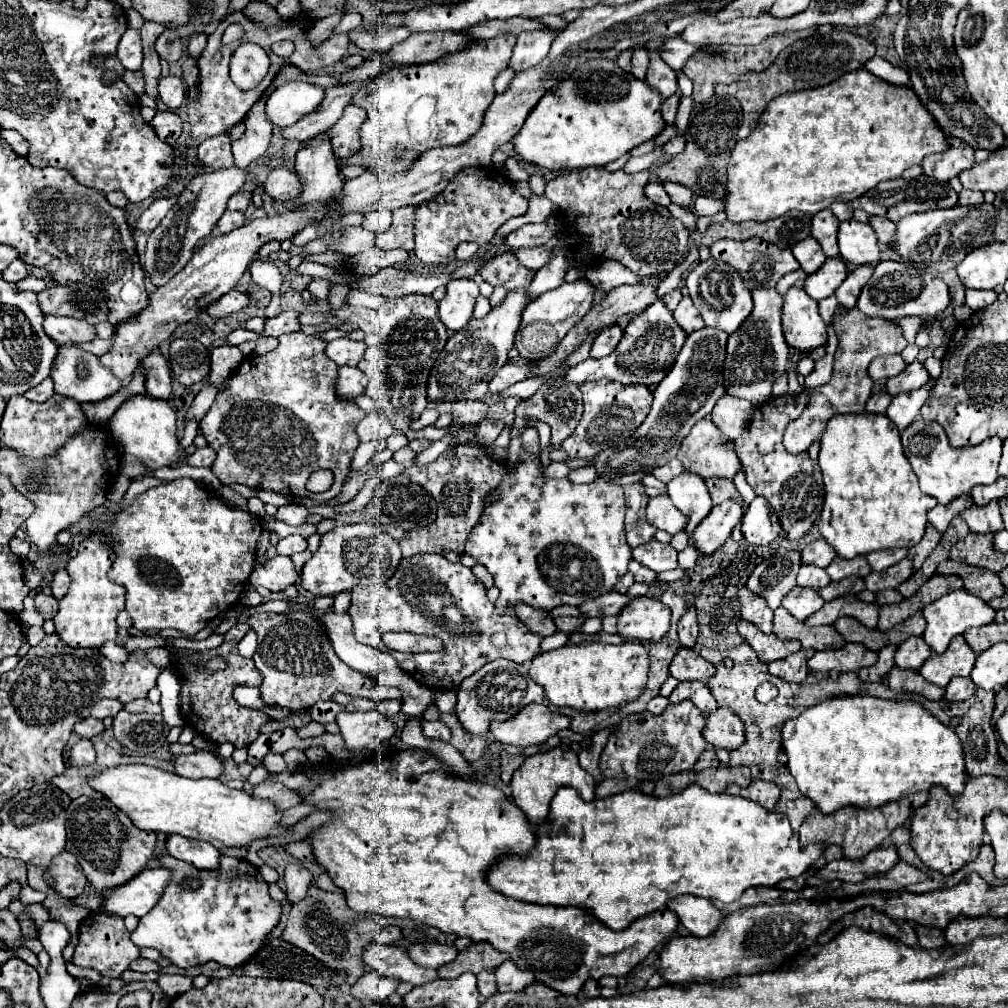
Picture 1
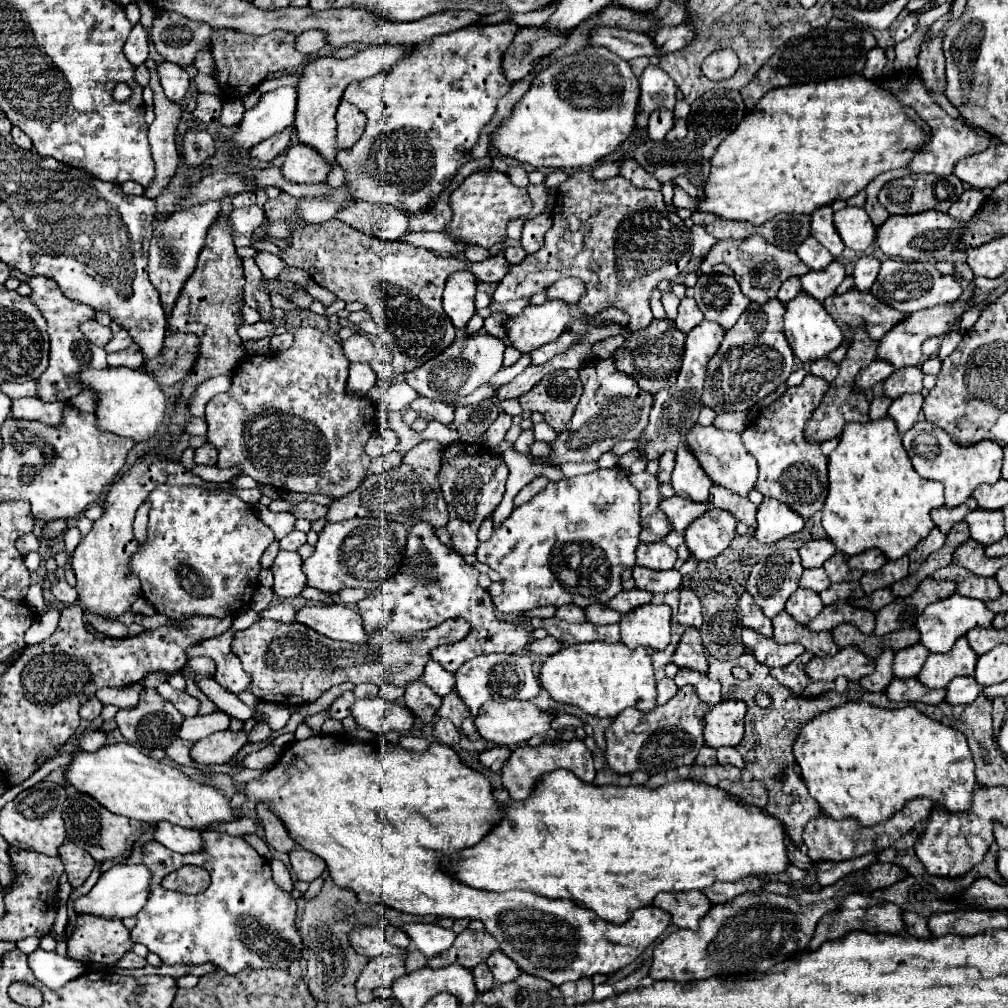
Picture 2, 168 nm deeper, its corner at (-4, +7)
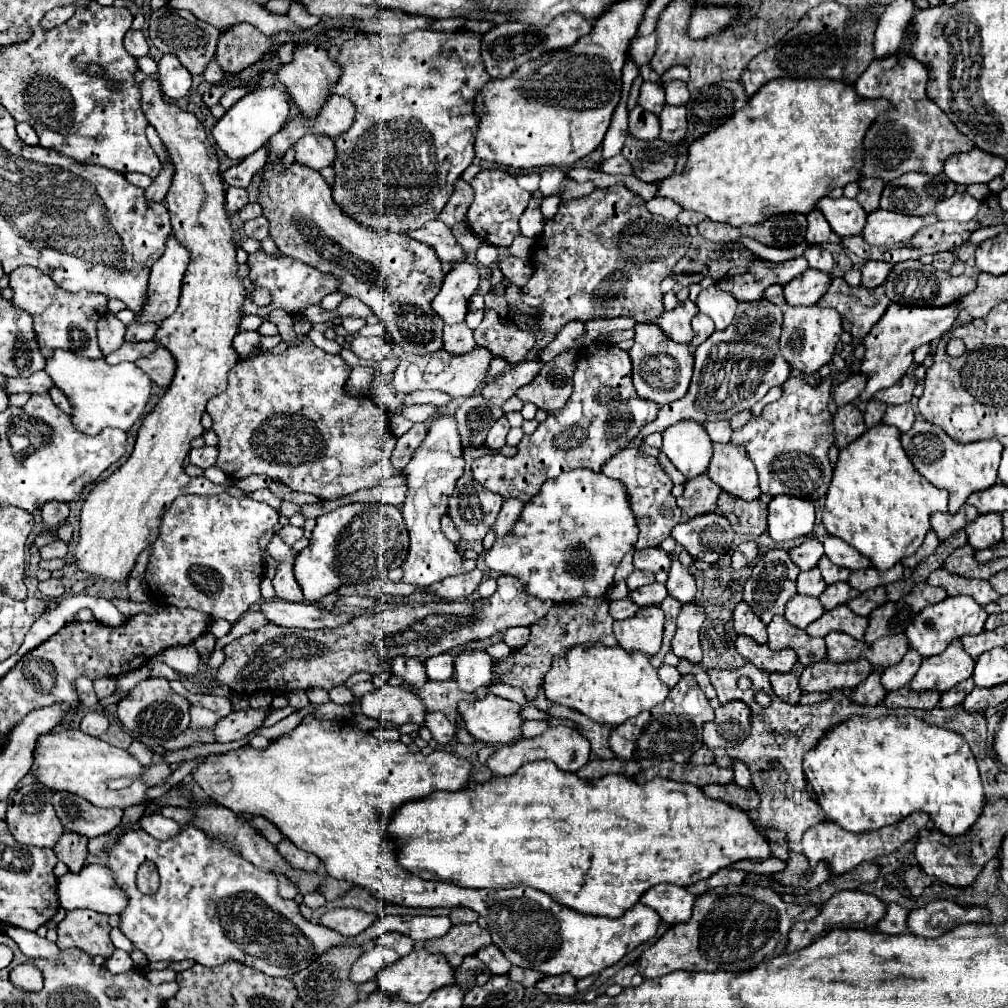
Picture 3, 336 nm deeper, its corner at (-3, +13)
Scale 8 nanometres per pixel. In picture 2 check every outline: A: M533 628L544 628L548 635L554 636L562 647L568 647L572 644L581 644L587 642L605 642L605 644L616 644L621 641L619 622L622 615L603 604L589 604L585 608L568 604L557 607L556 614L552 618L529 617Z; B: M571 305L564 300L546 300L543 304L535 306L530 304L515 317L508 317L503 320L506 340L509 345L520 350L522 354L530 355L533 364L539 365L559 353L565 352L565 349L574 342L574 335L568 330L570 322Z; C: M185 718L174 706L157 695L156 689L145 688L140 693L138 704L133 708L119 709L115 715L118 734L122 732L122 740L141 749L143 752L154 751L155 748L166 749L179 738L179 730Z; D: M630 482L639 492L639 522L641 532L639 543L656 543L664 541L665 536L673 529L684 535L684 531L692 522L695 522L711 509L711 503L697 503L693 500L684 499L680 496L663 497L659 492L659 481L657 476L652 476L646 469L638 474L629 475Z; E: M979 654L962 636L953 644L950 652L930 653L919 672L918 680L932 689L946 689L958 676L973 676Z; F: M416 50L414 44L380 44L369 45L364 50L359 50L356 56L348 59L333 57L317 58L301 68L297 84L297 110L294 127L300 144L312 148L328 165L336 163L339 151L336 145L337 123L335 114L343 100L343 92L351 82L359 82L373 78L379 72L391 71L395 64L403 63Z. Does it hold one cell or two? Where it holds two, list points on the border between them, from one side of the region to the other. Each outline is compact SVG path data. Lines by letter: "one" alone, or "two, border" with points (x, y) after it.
A: two, border (583, 608), (583, 614), (592, 623), (618, 623)
B: two, border (567, 330), (564, 330), (552, 341), (536, 347), (529, 354)
C: one
D: two, border (663, 497), (658, 503), (658, 507), (673, 528)
E: one
F: one

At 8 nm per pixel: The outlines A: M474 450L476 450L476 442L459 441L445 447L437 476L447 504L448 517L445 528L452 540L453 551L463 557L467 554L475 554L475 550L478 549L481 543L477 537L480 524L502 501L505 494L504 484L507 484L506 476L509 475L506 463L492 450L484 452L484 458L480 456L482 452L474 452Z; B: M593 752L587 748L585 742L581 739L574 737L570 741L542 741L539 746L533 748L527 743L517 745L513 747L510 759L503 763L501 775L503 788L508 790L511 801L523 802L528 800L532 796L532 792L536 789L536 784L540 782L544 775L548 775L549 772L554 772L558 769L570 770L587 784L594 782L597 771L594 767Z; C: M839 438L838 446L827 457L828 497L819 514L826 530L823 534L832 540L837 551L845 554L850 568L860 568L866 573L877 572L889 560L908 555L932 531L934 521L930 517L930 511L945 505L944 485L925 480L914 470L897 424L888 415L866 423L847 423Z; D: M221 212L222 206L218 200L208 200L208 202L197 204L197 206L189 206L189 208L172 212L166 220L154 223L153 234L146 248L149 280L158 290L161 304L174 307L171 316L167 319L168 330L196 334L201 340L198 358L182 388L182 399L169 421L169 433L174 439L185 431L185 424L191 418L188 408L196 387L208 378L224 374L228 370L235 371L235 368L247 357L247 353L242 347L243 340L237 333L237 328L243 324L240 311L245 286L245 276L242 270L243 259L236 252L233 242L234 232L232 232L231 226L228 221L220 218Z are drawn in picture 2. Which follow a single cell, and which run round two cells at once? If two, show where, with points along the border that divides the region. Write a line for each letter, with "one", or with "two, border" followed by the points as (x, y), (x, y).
A: one
B: one
C: two, border (847, 557), (875, 547), (889, 559)
D: two, border (220, 218), (207, 230), (193, 272), (184, 282), (172, 304)

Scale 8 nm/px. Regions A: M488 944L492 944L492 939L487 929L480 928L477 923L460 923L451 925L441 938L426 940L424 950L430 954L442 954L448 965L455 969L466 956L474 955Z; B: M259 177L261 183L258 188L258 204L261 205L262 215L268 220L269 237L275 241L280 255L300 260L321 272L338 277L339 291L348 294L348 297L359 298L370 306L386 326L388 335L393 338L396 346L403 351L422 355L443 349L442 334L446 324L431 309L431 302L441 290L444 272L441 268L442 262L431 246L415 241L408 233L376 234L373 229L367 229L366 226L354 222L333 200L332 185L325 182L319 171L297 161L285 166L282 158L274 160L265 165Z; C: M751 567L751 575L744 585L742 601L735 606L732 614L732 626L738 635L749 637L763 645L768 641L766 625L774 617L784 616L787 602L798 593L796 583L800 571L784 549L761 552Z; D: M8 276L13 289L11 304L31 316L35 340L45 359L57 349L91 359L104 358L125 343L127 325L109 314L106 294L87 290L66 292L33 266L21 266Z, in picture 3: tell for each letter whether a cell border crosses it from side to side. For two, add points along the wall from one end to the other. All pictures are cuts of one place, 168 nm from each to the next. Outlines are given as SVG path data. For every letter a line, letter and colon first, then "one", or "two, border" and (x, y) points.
A: one
B: one
C: two, border (742, 601), (753, 613), (765, 625)
D: two, border (108, 313), (105, 313), (97, 322), (97, 344), (104, 356)

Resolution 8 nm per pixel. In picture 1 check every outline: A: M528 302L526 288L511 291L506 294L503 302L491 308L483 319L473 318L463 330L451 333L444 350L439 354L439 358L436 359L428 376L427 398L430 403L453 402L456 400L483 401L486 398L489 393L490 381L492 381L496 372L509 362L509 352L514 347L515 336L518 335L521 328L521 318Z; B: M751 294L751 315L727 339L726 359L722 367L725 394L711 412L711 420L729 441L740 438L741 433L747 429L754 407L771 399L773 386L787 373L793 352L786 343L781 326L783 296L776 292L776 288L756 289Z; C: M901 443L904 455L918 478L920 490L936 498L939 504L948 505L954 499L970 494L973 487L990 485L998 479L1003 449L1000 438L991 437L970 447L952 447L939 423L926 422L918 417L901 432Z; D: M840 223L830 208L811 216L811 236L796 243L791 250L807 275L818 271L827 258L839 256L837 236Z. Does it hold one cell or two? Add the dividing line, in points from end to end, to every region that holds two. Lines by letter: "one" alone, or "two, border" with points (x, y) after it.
A: one
B: two, border (724, 394), (747, 399), (754, 406)
C: one
D: two, border (811, 235), (819, 246), (827, 257)

